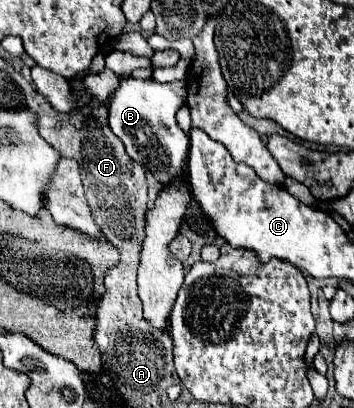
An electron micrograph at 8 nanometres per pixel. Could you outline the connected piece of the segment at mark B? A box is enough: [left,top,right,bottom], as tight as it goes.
[107,75,189,185]

